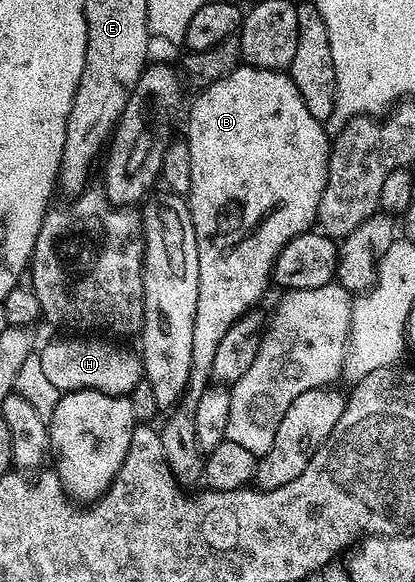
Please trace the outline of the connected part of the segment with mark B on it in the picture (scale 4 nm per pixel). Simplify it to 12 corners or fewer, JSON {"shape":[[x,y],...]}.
{"shape":[[241,64],[188,114],[194,353],[159,427],[181,487],[214,351],[316,222],[330,134]]}

